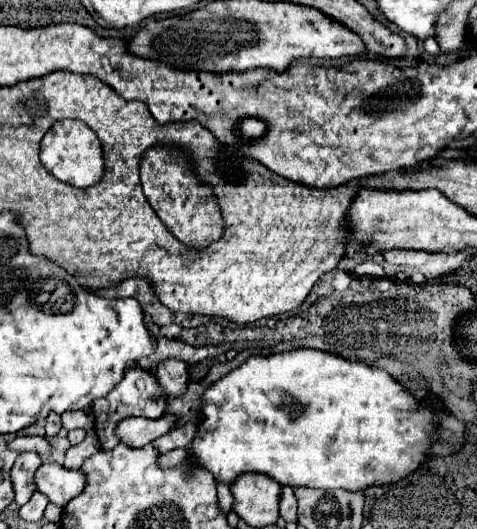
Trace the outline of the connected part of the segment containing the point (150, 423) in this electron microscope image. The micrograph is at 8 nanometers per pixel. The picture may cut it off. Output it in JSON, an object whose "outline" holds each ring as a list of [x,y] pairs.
{"outline":[[[163,414],[159,420],[149,420],[149,418],[123,418],[117,428],[115,436],[127,444],[127,446],[147,446],[151,440],[163,436],[169,428],[173,428],[173,416]]]}

